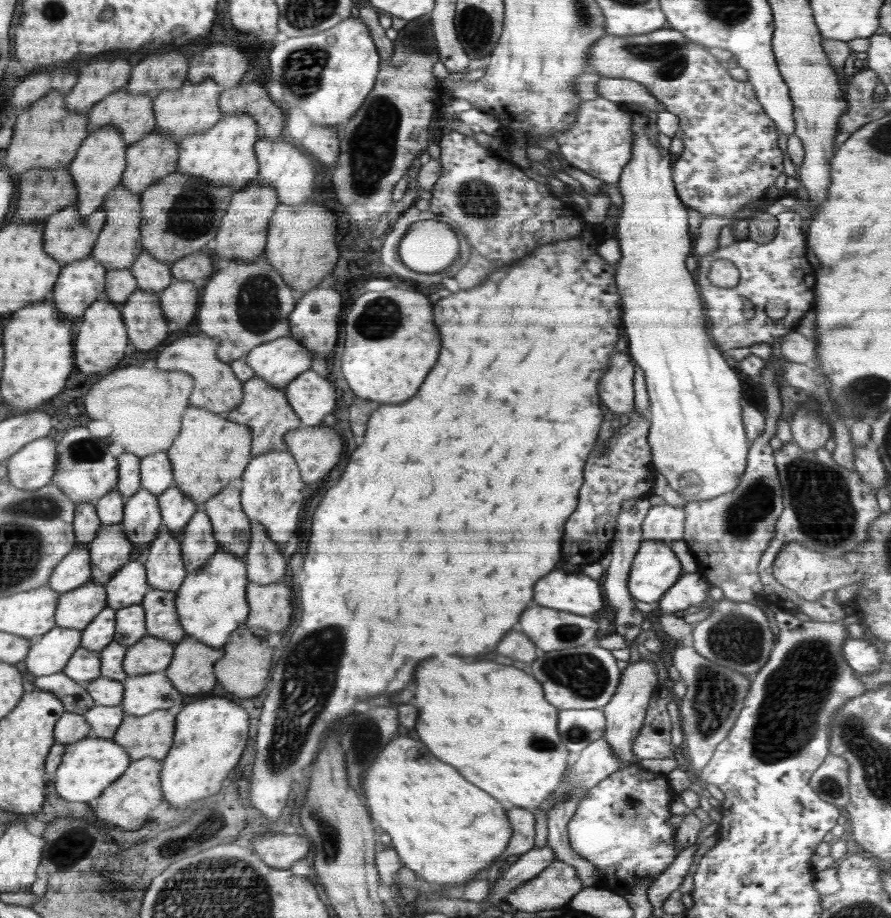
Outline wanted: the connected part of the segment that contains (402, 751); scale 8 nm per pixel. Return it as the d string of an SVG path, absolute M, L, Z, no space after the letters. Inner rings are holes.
M408 735L392 738L392 742L379 753L376 762L366 768L366 774L362 776L362 790L371 820L392 836L392 846L404 866L414 870L416 876L426 882L456 887L456 884L465 884L476 876L483 877L480 872L488 870L500 854L504 857L506 846L512 838L512 825L507 817L508 806L501 801L496 802L488 792L464 780L450 764L434 758L422 742L412 740Z

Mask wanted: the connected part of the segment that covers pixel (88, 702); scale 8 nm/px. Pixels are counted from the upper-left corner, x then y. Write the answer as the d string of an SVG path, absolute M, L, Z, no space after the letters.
M58 672L50 676L36 677L34 687L54 693L64 702L65 711L83 715L95 705L85 684L80 684L66 674Z

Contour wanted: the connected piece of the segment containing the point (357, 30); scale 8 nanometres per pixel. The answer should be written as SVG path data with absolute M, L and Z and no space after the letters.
M350 15L328 30L312 36L288 38L280 44L276 42L276 46L271 48L269 60L270 68L274 66L272 76L282 84L282 102L286 102L288 106L284 113L290 114L288 109L296 106L308 114L314 125L328 125L330 128L334 125L344 126L352 119L376 84L381 59L372 39L372 33L360 16Z

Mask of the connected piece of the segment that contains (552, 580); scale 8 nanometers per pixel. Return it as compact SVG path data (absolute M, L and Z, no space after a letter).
M554 570L538 580L534 586L534 600L548 608L591 617L604 606L605 596L600 585L598 579L592 580L586 574Z

